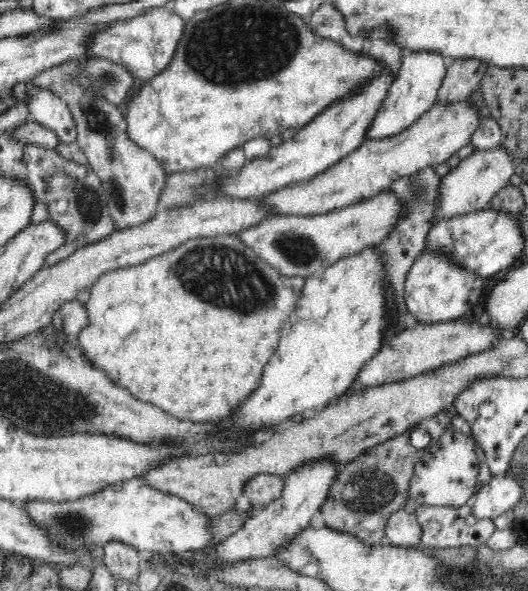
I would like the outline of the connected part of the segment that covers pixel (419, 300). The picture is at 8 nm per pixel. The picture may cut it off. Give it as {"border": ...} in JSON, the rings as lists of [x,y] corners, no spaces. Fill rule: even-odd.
{"border":[[[422,253],[415,259],[405,280],[404,300],[407,311],[419,324],[436,324],[469,316],[469,309],[485,296],[484,278],[464,271],[448,257]]]}

